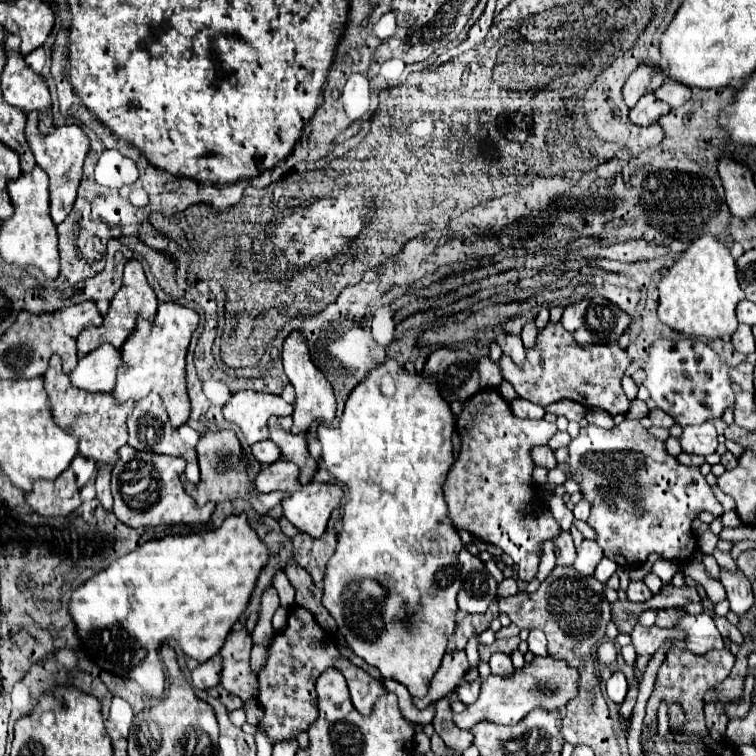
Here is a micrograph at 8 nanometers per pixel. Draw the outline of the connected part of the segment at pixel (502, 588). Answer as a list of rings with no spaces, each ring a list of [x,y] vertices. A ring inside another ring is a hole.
[[[513,577],[504,579],[499,585],[497,589],[497,598],[501,599],[504,597],[512,596],[518,593],[519,588],[517,586],[517,582]]]

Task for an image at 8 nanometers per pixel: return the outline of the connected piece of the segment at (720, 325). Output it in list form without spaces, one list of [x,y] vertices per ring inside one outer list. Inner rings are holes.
[[[702,235],[688,243],[658,283],[658,317],[664,325],[690,337],[730,337],[738,327],[736,305],[746,299],[738,285],[738,267],[730,249],[714,235]]]

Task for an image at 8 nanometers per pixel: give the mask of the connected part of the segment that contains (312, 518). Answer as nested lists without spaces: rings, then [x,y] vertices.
[[[308,483],[296,485],[288,497],[284,497],[284,517],[300,531],[314,539],[322,537],[332,509],[342,499],[342,489],[338,485]]]

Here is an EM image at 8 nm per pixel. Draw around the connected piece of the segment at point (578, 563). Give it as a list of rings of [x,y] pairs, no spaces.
[[[584,539],[584,543],[578,547],[578,557],[574,561],[574,569],[582,575],[582,577],[590,577],[598,565],[598,561],[604,555],[600,553],[600,545],[596,541],[588,541]]]

